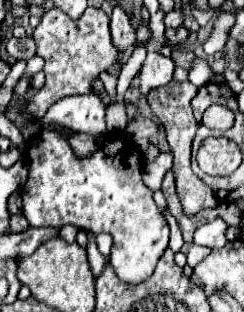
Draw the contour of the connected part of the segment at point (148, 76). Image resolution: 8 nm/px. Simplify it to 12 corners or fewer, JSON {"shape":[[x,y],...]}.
{"shape":[[148,54],[140,70],[140,92],[172,80],[174,60]]}

